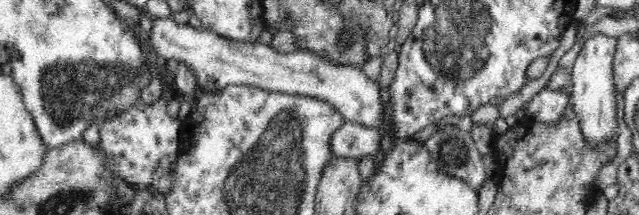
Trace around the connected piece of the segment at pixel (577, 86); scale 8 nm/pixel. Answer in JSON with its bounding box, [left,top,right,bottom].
[572,34,619,144]

